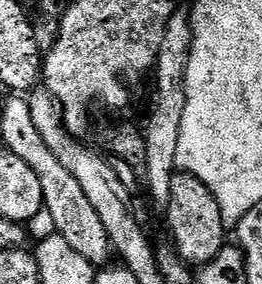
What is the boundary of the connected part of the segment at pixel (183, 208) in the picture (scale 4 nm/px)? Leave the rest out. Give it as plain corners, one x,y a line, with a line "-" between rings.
180,171
172,179
170,203
164,213
168,217
168,225
172,233
170,237
176,252
191,265
205,265
218,255
226,244
228,227
224,224
218,201
196,176

